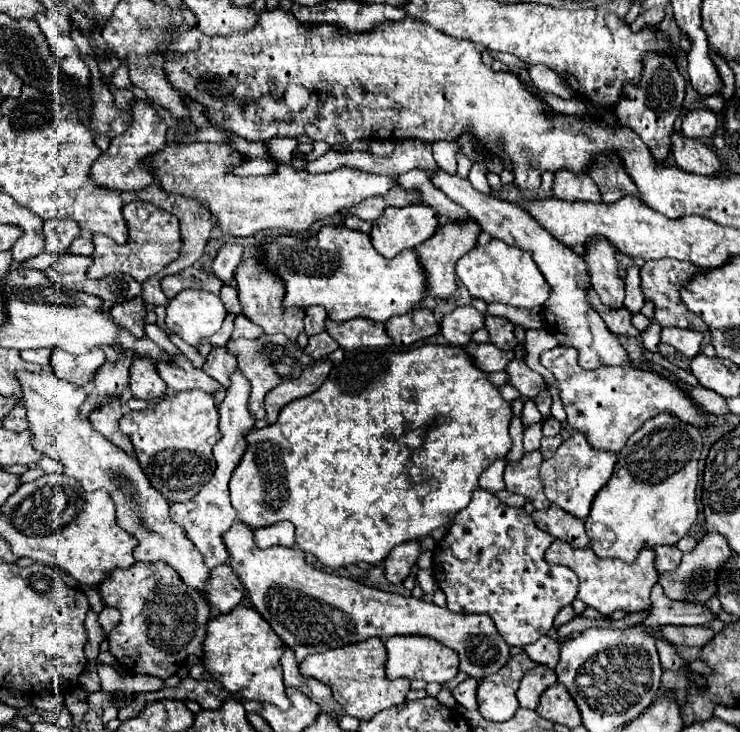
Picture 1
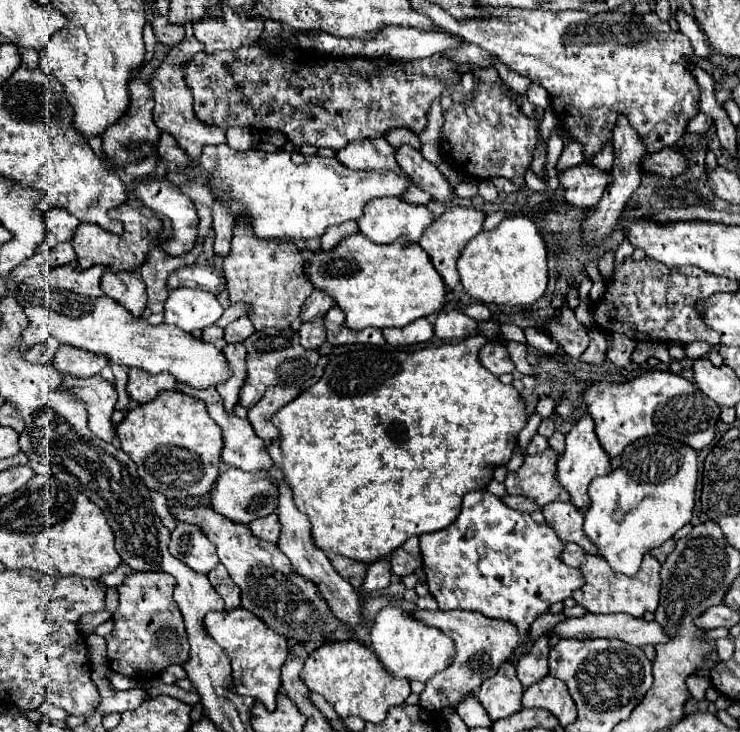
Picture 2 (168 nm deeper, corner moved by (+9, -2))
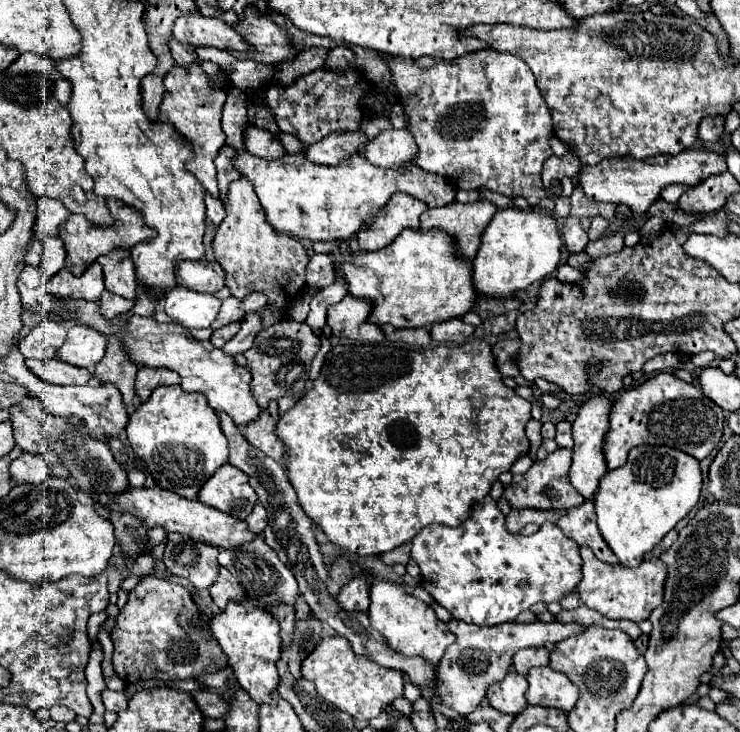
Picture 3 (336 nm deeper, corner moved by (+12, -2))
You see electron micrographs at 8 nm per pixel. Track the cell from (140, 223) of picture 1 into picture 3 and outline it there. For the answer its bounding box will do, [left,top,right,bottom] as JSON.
[60,201,156,275]

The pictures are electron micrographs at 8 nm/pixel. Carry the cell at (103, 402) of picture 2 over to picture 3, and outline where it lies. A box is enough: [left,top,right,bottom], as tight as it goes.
[26,357,94,385]

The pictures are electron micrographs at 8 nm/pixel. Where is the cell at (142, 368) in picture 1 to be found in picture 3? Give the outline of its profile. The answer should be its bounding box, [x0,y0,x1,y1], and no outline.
[134,367,180,401]

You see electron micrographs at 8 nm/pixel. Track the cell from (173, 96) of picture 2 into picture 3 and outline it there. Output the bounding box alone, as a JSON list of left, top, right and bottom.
[158,61,226,197]

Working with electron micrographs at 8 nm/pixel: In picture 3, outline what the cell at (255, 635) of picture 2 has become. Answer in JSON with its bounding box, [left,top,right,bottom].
[210,603,280,703]

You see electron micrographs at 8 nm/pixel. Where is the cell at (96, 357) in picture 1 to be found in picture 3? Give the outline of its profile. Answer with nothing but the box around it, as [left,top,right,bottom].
[58,325,106,369]

